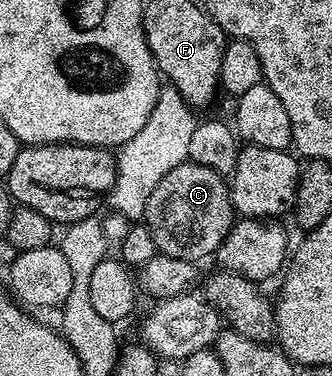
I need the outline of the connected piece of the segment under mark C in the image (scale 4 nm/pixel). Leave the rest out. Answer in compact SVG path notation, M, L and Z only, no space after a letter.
M189 162L176 166L176 170L168 170L168 174L160 178L160 186L156 186L156 190L152 190L152 198L148 198L144 217L146 229L152 234L161 255L195 262L206 260L209 256L211 259L235 222L236 213L234 203L230 201L227 177L216 170L208 170L208 166Z

